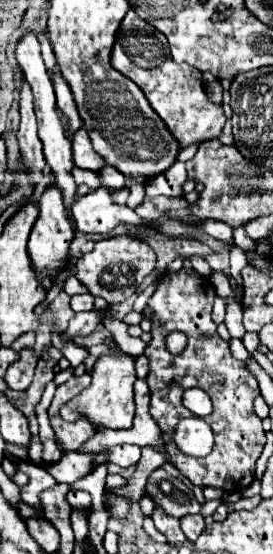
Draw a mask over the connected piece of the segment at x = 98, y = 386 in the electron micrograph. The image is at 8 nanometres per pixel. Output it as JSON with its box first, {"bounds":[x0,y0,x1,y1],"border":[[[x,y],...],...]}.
{"bounds":[61,337,137,429],"border":[[[107,337],[103,343],[109,347],[111,353],[99,355],[95,369],[93,369],[91,385],[81,395],[77,395],[69,405],[63,405],[61,417],[65,421],[75,421],[79,417],[87,417],[97,427],[129,429],[133,425],[133,411],[135,411],[135,395],[133,395],[133,383],[137,379],[135,357],[125,353],[113,337]]]}

